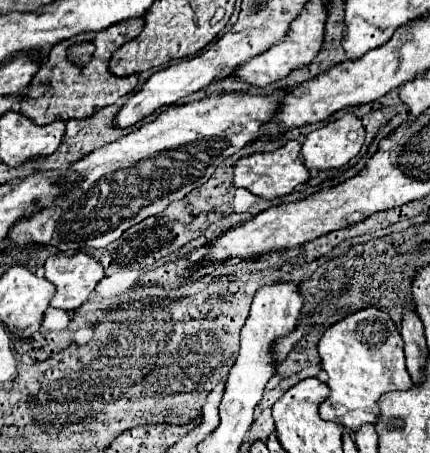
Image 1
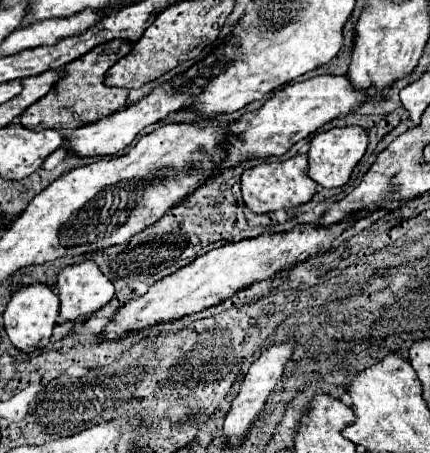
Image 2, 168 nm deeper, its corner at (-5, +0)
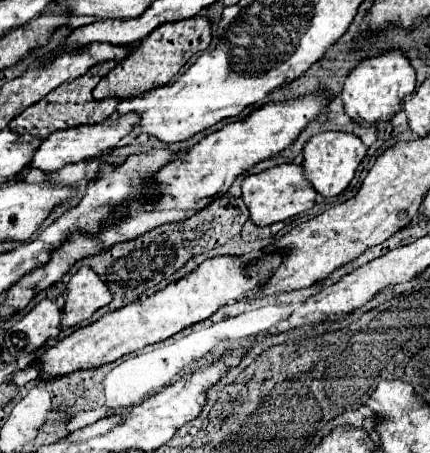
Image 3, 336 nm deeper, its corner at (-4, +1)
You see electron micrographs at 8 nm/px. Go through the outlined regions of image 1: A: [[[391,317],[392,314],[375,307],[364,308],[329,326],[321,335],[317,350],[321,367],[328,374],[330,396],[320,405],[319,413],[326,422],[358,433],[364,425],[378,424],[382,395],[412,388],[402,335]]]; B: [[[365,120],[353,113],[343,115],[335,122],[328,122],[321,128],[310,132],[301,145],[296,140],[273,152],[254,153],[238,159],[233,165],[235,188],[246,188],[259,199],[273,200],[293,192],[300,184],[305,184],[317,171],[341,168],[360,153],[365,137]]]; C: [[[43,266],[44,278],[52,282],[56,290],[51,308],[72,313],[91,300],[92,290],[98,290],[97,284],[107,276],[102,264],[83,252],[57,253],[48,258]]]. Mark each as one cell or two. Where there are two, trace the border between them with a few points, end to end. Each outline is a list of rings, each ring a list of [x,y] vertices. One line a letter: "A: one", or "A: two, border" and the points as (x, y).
A: one
B: two, border (301, 145), (299, 151), (300, 161), (313, 172)
C: one

